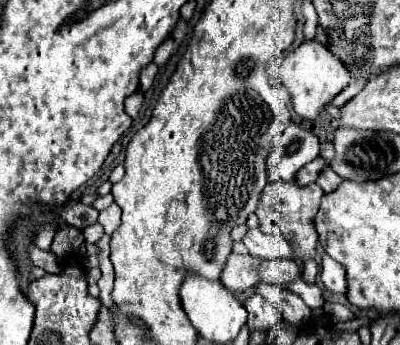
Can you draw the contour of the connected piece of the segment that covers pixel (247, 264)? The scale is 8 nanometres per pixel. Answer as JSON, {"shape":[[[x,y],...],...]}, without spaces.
{"shape":[[[232,253],[230,259],[228,259],[226,269],[222,271],[222,277],[220,277],[222,283],[232,293],[242,293],[242,291],[254,287],[260,281],[260,277],[254,269],[254,265],[258,261],[262,261],[262,259],[258,259],[254,255],[236,255],[236,253]]]}

